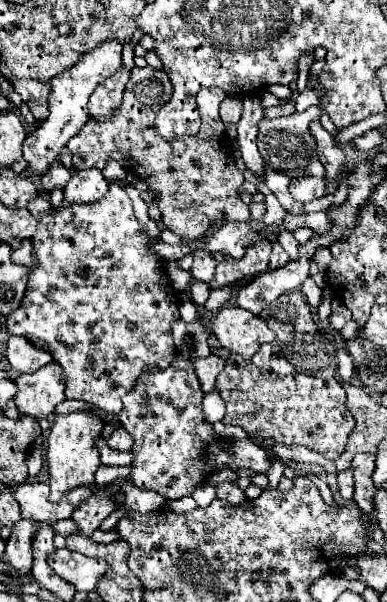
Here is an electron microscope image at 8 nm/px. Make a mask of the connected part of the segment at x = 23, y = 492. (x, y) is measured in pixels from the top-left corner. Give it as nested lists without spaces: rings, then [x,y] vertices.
[[[22,483],[16,487],[16,499],[22,509],[22,517],[38,519],[44,523],[54,523],[60,519],[70,517],[74,507],[90,495],[88,487],[76,487],[70,495],[64,495],[60,503],[50,503],[48,499],[48,485],[46,483]]]

